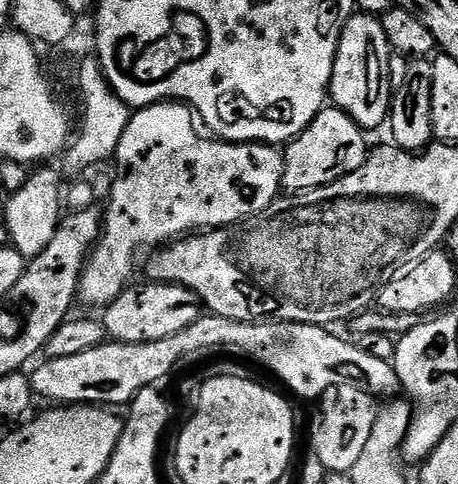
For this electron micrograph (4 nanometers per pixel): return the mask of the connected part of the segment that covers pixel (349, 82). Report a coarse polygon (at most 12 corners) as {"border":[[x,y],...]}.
{"border":[[340,35],[330,101],[361,129],[388,120],[383,36]]}

